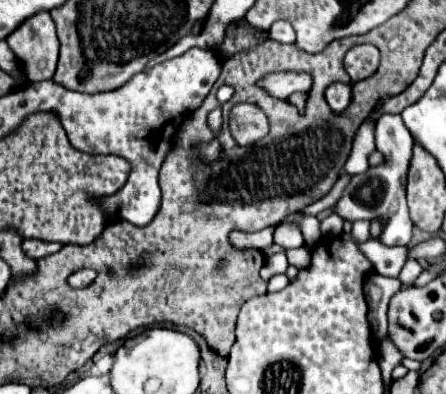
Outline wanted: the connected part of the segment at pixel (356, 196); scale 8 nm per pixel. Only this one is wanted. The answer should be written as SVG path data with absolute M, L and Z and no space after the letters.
M383 113L377 119L377 127L375 127L375 143L377 143L377 151L381 151L385 155L385 163L369 169L367 175L355 175L351 179L351 183L347 185L347 189L343 191L343 197L339 199L337 207L333 209L335 213L339 213L343 219L349 221L359 221L359 219L375 219L375 217L383 217L385 229L379 237L381 243L385 245L409 245L411 243L411 231L413 231L413 221L409 217L409 207L405 201L405 175L407 175L407 167L409 167L409 159L411 159L411 147L413 147L413 137L407 131L401 115L393 115L393 113Z

